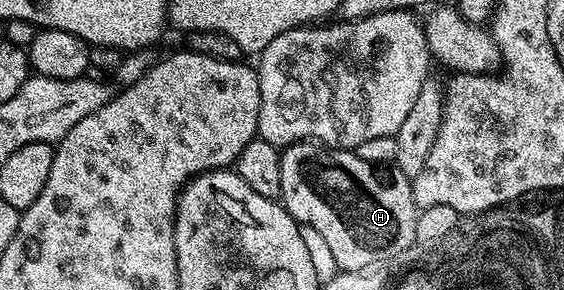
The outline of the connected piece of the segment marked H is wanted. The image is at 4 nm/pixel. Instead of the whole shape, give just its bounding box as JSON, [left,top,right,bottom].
[280,140,419,270]

